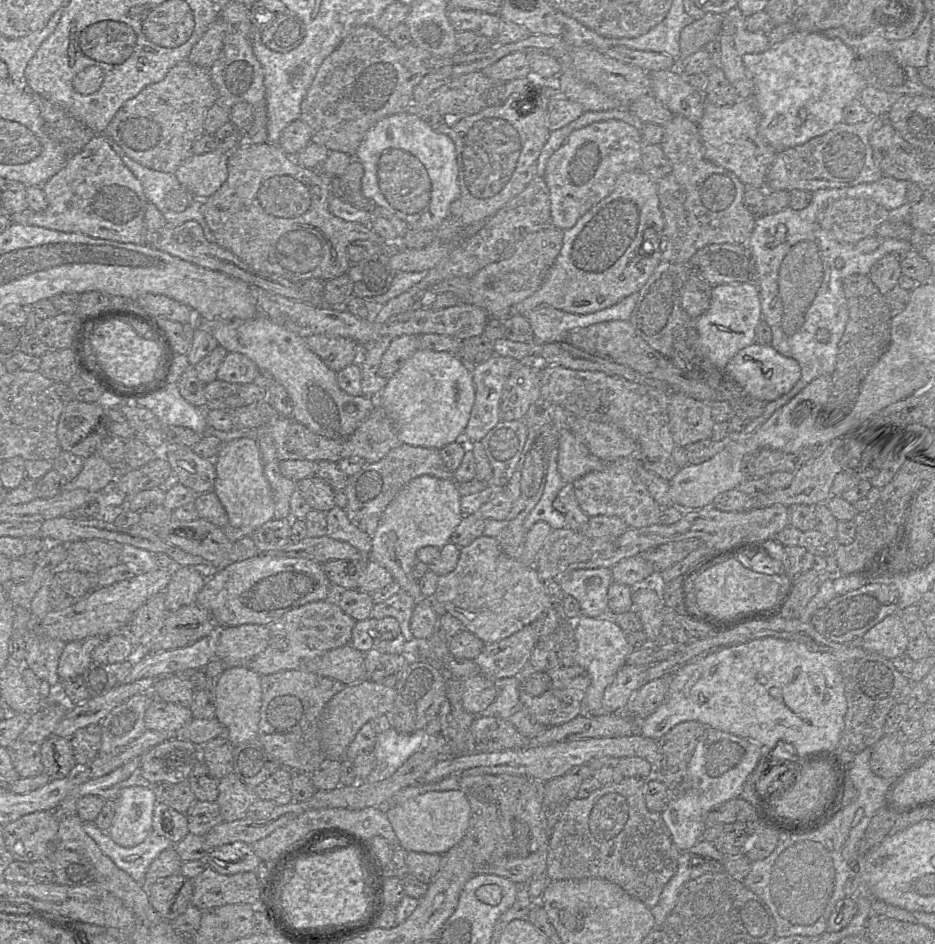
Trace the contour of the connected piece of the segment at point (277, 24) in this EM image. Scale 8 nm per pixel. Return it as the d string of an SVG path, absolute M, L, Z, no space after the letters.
M287 12L260 32L262 43L276 52L288 52L303 41L306 29L303 20L292 12Z

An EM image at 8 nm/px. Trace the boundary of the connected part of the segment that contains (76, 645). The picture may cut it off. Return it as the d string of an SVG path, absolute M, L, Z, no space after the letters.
M88 637L66 643L57 667L61 681L81 676L92 662L92 651L103 639L104 637Z

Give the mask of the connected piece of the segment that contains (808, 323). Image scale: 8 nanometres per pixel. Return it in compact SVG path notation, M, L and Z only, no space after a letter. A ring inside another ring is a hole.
M883 175L880 179L870 183L861 183L852 187L820 189L812 193L810 204L801 210L786 207L783 210L769 215L756 217L752 234L745 247L754 263L754 283L759 290L762 319L766 321L772 331L770 345L781 355L795 359L801 368L801 378L794 387L776 400L766 403L763 414L745 422L741 431L741 438L748 439L758 428L763 425L772 414L794 396L804 389L812 380L822 375L832 375L838 354L838 344L844 333L848 321L848 305L844 295L842 282L852 274L869 275L872 266L886 254L892 253L903 256L912 246L909 242L894 238L880 240L878 248L871 253L860 253L855 245L842 243L835 236L823 229L818 223L819 212L829 203L843 198L864 198L875 201L889 211L890 221L909 222L909 213L892 211L907 203L906 189L909 182L897 180ZM836 259L842 259L843 266L836 267Z

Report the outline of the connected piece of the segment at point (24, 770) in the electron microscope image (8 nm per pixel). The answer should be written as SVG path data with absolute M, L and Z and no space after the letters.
M17 739L6 748L13 767L21 778L35 777L43 773L41 743Z

